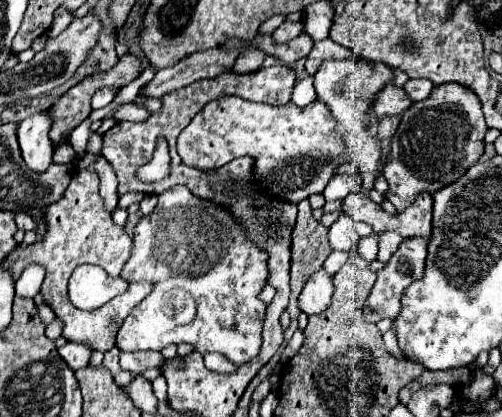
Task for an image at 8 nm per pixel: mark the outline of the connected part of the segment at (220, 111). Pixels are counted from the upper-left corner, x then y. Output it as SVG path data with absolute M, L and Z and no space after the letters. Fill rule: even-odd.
M221 96L211 102L207 102L201 112L195 114L195 118L189 122L187 128L177 138L177 150L181 160L187 166L201 168L201 170L213 170L235 156L251 156L255 158L255 174L261 178L261 188L267 192L277 194L279 198L289 198L289 202L301 202L301 198L307 198L315 192L323 192L329 178L335 174L337 166L345 162L341 158L341 146L337 146L331 140L331 130L335 128L335 120L329 112L329 108L315 100L303 108L295 104L285 106L269 106L259 102L249 102L239 96Z

